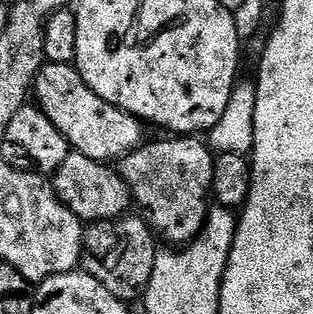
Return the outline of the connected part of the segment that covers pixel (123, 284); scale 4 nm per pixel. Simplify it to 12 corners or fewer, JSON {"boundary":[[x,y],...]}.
{"boundary":[[144,218],[81,236],[80,266],[125,297],[148,287],[159,247]]}

